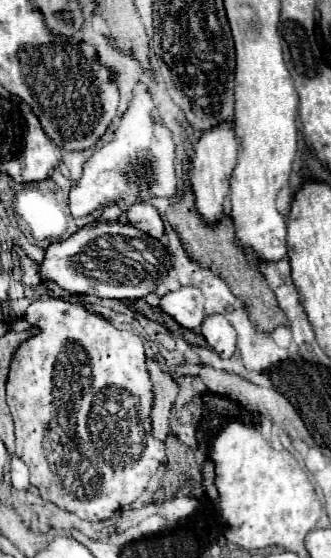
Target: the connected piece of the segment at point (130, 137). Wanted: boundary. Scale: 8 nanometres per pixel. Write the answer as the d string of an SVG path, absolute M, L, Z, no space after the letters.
M139 82L133 88L133 98L127 112L119 118L109 140L101 144L83 166L81 180L69 190L69 208L73 218L93 214L99 208L119 202L127 196L135 200L149 200L153 196L175 198L177 174L175 174L175 142L169 128L159 120L159 110L149 94L149 88Z

